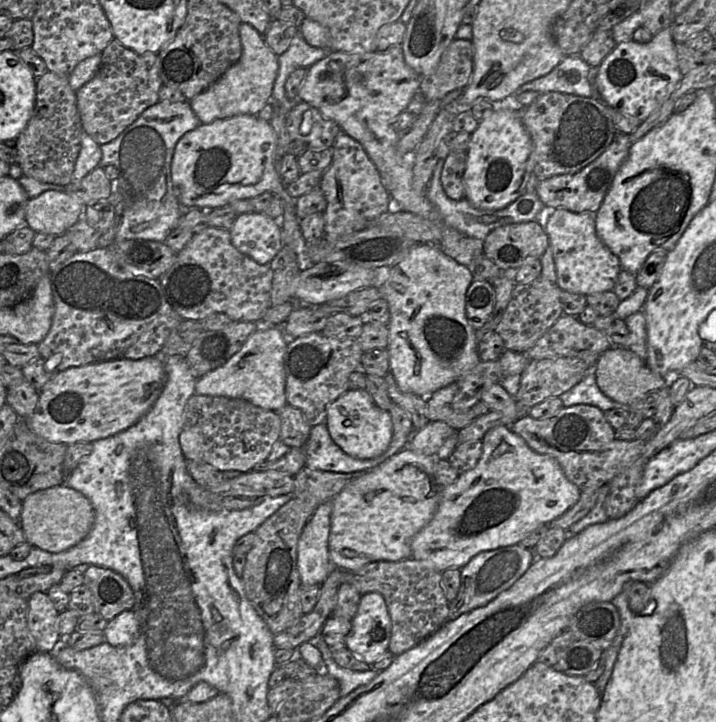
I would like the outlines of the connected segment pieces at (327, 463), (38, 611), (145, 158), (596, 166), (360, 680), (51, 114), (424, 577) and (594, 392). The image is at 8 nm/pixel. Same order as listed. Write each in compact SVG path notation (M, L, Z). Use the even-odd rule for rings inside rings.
M326 424L311 428L310 436L303 445L306 467L313 470L337 473L353 473L369 470L407 446L405 437L393 435L387 450L372 459L358 459L345 453L331 438Z
M35 592L28 599L27 627L40 652L50 652L60 639L59 612L45 592Z
M159 100L145 109L116 139L100 145L102 157L98 167L112 165L119 173L117 180L112 180L113 189L117 190L122 201L121 222L114 242L131 239L163 242L170 232L178 227L179 219L190 208L182 207L174 193L171 180L172 157L178 140L200 124L200 120L191 108L190 100L184 102Z
M618 132L608 148L580 171L538 181L535 190L545 208L563 208L575 213L594 212L596 214L616 173L627 159L631 145L629 135Z
M320 633L315 635L309 642L320 650L324 660L324 672L338 680L340 698L347 696L358 687L368 684L378 674L373 668L367 671L352 671L340 667L333 659L332 650Z
M47 70L36 79L33 114L16 138L17 164L23 175L45 183L68 185L81 149L82 133L76 91L70 87L68 77Z
M411 557L394 562L375 561L357 570L339 569L341 572L340 584L348 583L353 585L361 595L368 592L378 592L384 597L392 622L392 633L388 650L393 653L395 657L423 642L439 630L448 619L450 603L444 595L441 582L442 572L422 566L421 561L423 560L416 560Z
M595 365L589 368L579 383L559 397L564 407L588 404L599 408L603 412L622 407L622 405L607 397L598 387L596 383Z

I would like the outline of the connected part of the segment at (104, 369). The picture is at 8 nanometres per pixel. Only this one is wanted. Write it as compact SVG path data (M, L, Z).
M161 355L138 360L114 359L71 367L55 375L39 391L33 414L23 419L36 435L65 445L95 442L137 423L153 407L166 383Z

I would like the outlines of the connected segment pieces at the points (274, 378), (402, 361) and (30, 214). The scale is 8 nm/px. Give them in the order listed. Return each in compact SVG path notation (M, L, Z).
M259 326L241 349L222 366L197 379L196 395L240 398L263 409L278 412L287 404L285 391L287 346L288 340L280 326Z
M415 244L408 254L391 266L388 277L379 285L381 296L388 303L390 321L387 350L390 373L401 391L428 397L474 368L480 361L475 330L468 323L465 303L466 292L473 274L466 266L446 255L436 244Z
M46 191L29 199L25 222L36 233L60 235L83 217L85 205L77 197L59 191Z

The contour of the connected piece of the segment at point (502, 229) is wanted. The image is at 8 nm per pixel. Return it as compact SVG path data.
M537 221L497 227L482 241L483 254L503 272L514 272L527 259L540 259L548 246L549 238Z

